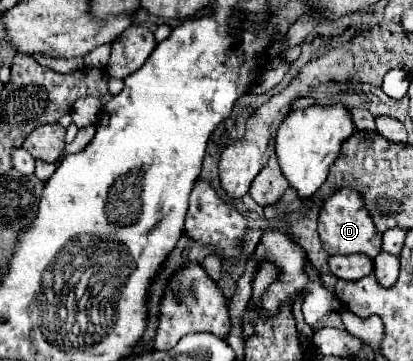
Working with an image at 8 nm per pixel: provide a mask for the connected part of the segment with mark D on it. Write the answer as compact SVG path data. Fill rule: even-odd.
M339 190L327 198L327 202L323 202L319 212L319 238L331 256L361 252L375 258L381 252L381 234L375 230L363 200L359 194L355 194L355 190Z

